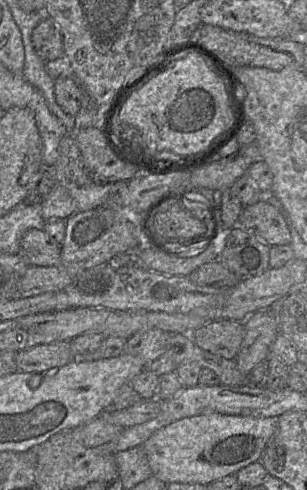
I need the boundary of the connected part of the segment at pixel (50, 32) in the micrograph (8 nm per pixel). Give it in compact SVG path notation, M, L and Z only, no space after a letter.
M48 16L33 29L31 40L35 52L45 62L64 55L60 30L54 20Z

